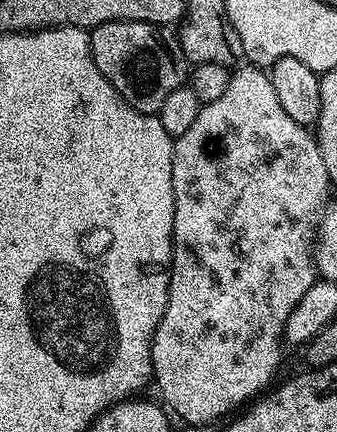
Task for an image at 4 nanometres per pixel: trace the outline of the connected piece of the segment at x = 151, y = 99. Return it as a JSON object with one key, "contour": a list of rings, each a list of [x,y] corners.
{"contour":[[[109,22],[89,31],[92,60],[114,85],[116,92],[132,108],[143,114],[157,112],[164,100],[187,81],[188,63],[177,41],[165,38],[163,31],[143,22]]]}

